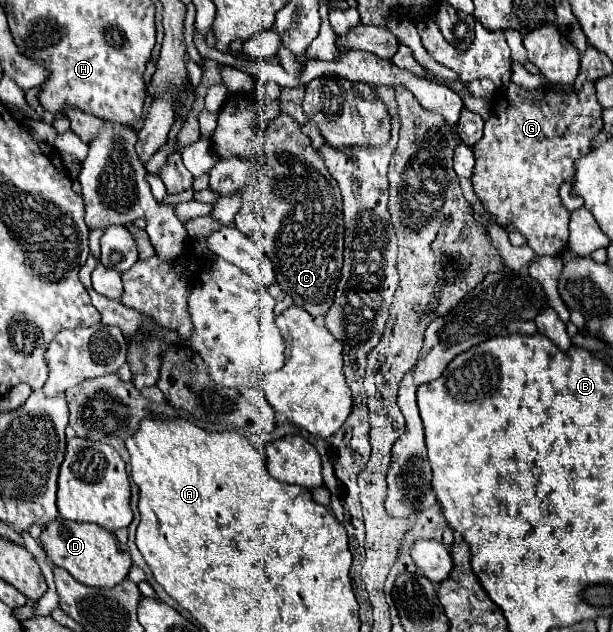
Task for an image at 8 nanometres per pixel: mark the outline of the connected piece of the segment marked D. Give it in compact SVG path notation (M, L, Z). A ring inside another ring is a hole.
M57 518L47 528L43 528L41 540L51 562L69 570L73 578L83 582L85 586L113 588L127 576L131 568L131 554L117 540L117 536L91 522L67 522L63 518Z

